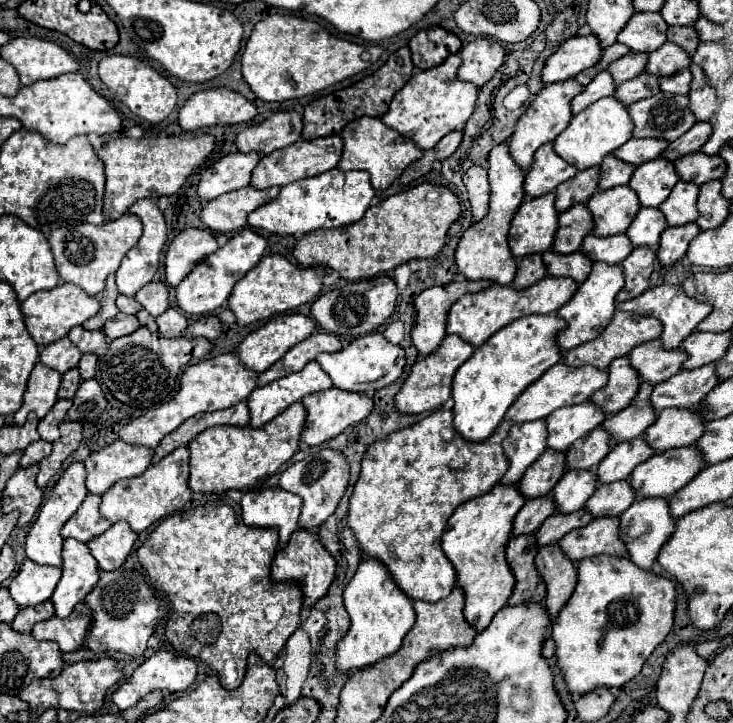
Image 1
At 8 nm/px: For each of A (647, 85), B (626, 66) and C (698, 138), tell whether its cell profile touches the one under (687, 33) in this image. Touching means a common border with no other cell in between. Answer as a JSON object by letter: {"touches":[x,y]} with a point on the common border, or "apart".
{"A":"apart","B":"apart","C":"apart"}

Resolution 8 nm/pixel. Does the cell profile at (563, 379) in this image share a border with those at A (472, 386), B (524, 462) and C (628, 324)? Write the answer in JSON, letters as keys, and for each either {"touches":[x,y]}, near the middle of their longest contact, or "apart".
{"A":{"touches":[530,385]},"B":{"touches":[528,421]},"C":{"touches":[583,365]}}

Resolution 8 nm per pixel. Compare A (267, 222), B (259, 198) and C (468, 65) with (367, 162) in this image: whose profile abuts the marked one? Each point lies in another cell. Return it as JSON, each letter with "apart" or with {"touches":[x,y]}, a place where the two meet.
{"A":{"touches":[360,170]},"B":"apart","C":"apart"}

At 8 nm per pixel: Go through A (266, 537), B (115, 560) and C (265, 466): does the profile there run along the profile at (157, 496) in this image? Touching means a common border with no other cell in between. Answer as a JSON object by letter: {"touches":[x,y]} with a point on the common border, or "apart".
{"A":{"touches":[170,515]},"B":{"touches":[128,525]},"C":{"touches":[189,470]}}

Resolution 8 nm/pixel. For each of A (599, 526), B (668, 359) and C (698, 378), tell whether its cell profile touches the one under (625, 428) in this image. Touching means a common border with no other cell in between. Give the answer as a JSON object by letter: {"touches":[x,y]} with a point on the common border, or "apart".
{"A":"apart","B":{"touches":[649,382]},"C":{"touches":[650,400]}}

